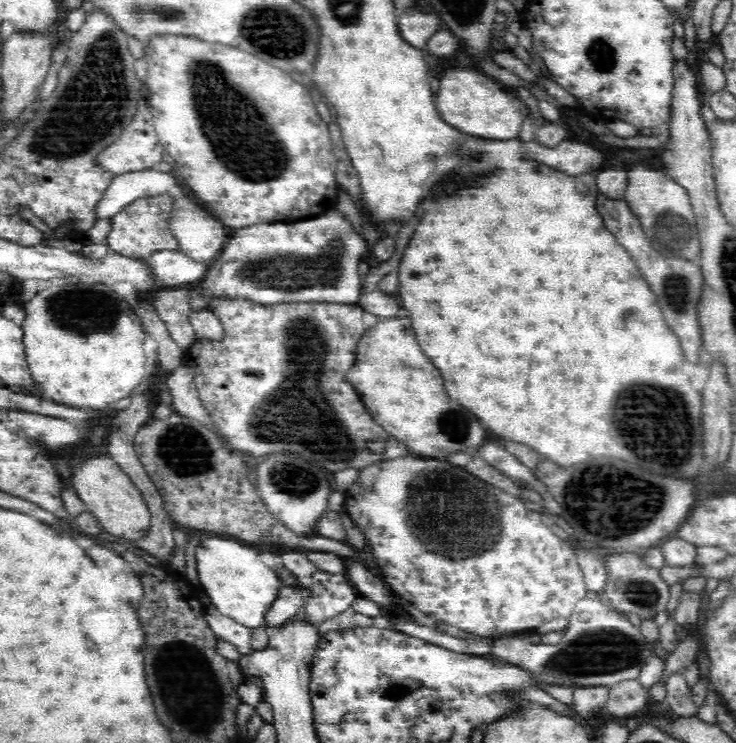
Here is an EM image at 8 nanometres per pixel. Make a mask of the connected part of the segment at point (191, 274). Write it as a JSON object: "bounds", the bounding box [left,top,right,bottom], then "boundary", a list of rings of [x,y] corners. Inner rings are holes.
{"bounds":[146,250,213,288],"boundary":[[[181,250],[162,251],[146,261],[154,269],[161,286],[167,288],[200,281],[213,262],[196,260]]]}

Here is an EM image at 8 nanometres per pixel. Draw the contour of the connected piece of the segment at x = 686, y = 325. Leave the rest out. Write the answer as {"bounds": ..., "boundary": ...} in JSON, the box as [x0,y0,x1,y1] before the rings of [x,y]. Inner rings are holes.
{"bounds":[598,194,704,362],"boundary":[[[602,194],[598,195],[598,214],[604,218],[606,228],[612,232],[618,242],[628,250],[630,258],[644,280],[650,285],[650,289],[657,298],[657,305],[662,311],[664,322],[682,347],[682,356],[690,362],[698,362],[698,346],[700,346],[700,331],[698,319],[696,319],[696,302],[700,291],[704,290],[702,275],[697,263],[690,263],[684,259],[664,259],[662,255],[650,247],[650,241],[642,231],[638,219],[634,218],[632,211],[624,201],[610,201]]]}

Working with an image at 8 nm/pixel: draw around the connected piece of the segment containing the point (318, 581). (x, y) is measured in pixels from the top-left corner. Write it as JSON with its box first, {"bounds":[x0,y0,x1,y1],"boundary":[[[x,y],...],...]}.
{"bounds":[305,569,358,625],"boundary":[[[320,569],[305,579],[305,589],[309,596],[305,611],[316,625],[350,608],[358,596],[351,584],[341,582]]]}

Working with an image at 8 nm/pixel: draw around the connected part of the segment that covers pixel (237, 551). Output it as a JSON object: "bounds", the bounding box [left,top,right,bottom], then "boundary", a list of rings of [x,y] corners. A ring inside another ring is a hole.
{"bounds":[195,537,280,626],"boundary":[[[212,537],[205,538],[196,547],[195,559],[201,592],[216,606],[216,610],[242,626],[262,626],[264,612],[274,602],[280,581],[274,570],[262,562],[258,551],[241,544],[235,538]]]}

